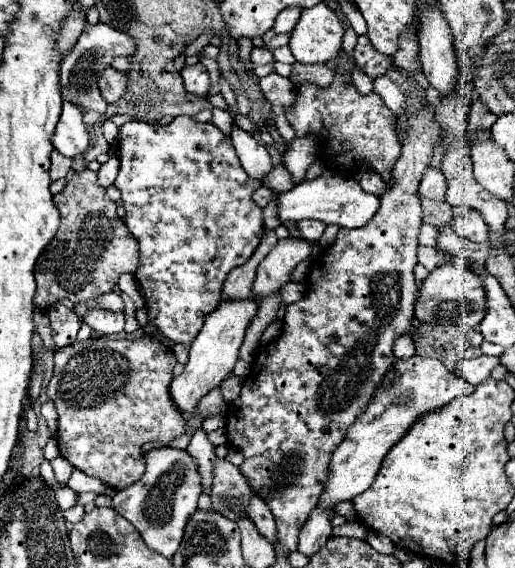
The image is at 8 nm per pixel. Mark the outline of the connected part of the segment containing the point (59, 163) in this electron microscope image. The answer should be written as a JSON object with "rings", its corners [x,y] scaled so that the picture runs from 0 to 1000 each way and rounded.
{"rings":[[[101,266],[101,294],[97,294],[97,312],[101,312],[101,315],[128,312],[128,305],[136,301],[136,290],[140,290],[140,280],[136,280],[136,276],[124,276],[124,273],[117,273],[113,266]]]}

